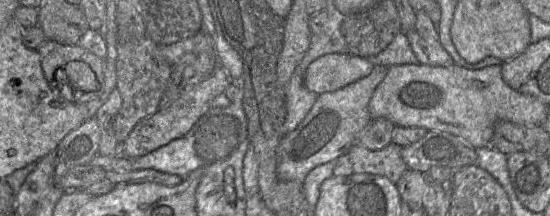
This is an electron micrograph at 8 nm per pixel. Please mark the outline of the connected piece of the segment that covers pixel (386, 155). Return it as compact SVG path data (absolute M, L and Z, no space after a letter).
M394 142L379 150L352 146L347 154L353 166L353 173L383 176L395 184L407 169L401 156L401 146Z

